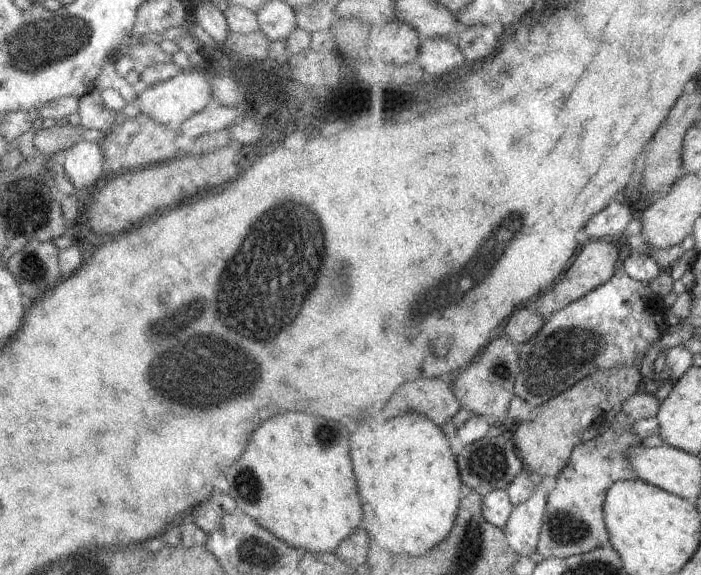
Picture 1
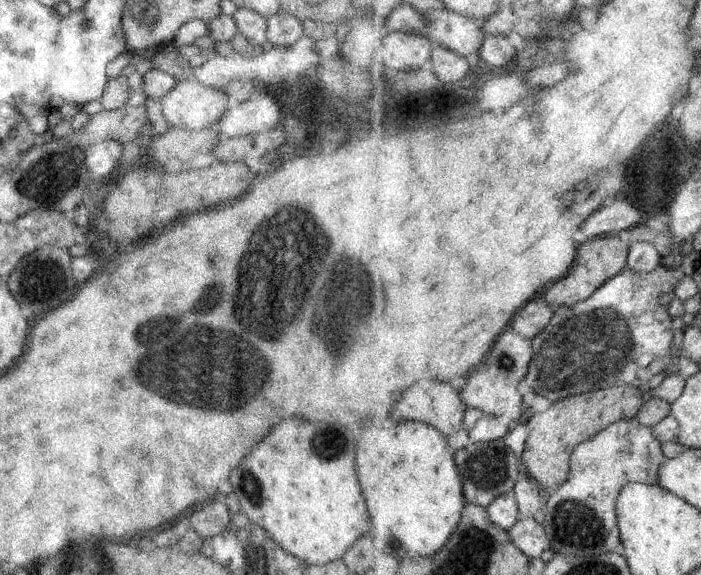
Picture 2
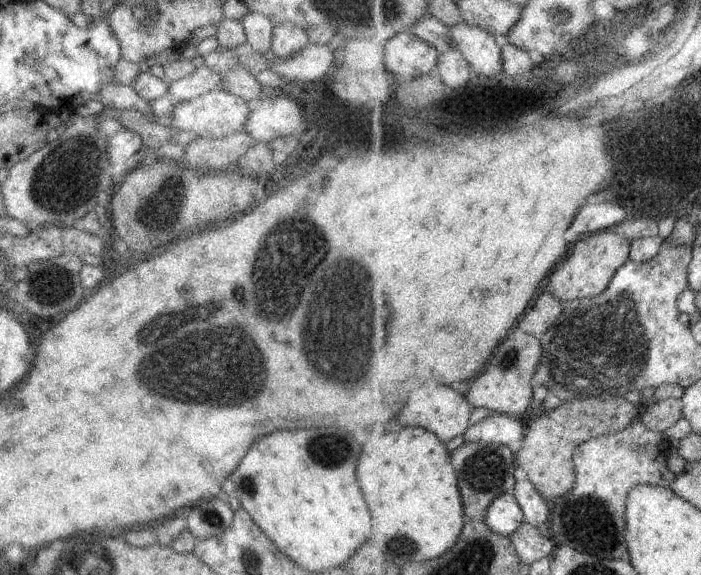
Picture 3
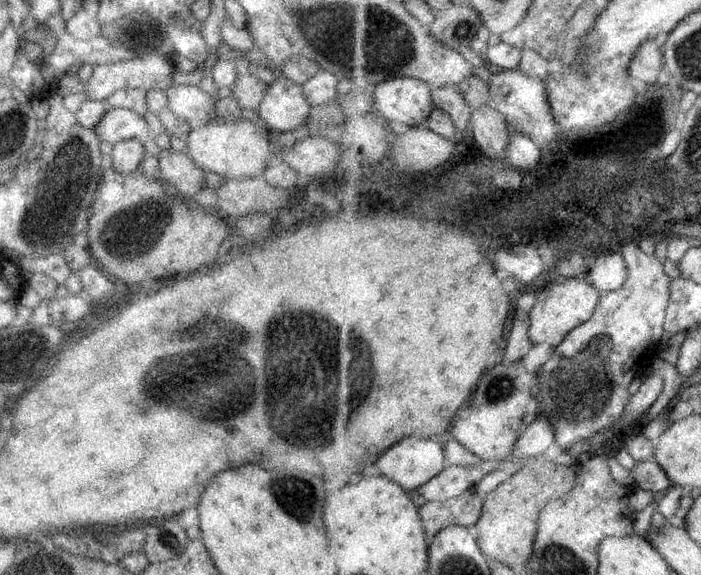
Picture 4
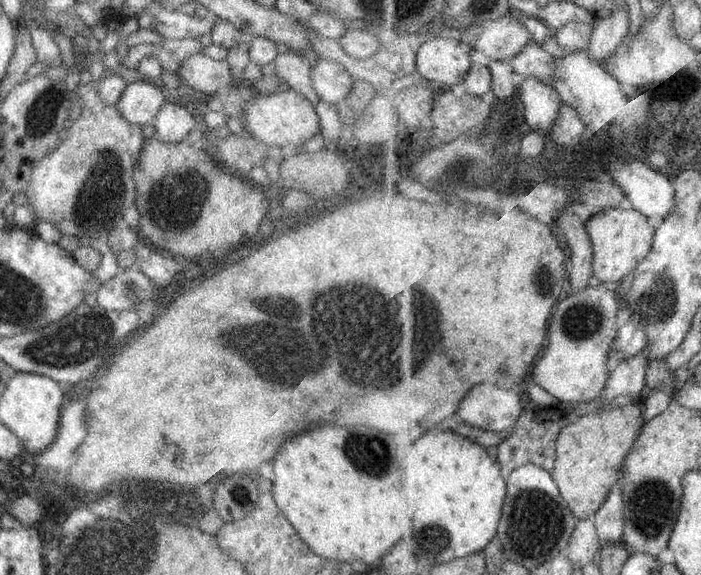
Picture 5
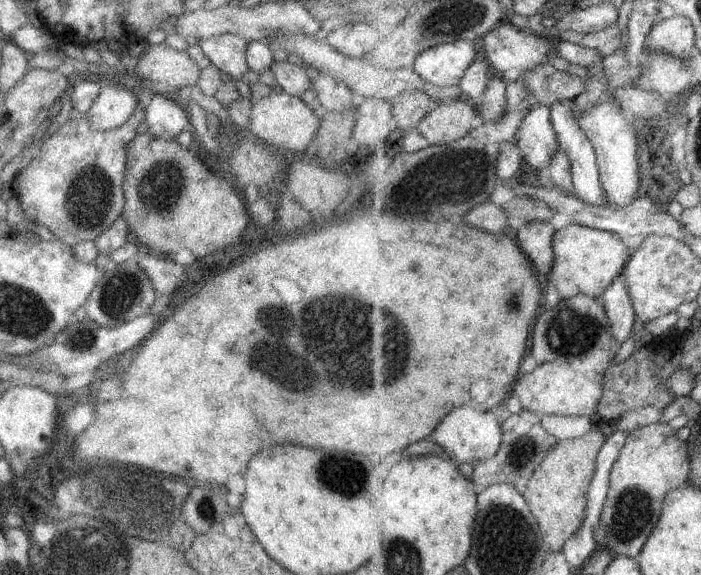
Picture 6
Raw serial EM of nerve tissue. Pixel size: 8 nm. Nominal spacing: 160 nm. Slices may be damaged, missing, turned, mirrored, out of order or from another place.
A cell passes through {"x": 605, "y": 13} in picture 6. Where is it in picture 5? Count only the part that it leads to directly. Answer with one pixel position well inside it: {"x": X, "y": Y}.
{"x": 558, "y": 15}

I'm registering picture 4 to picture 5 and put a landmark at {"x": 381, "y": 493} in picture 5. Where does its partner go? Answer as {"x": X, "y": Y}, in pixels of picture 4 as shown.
{"x": 307, "y": 543}

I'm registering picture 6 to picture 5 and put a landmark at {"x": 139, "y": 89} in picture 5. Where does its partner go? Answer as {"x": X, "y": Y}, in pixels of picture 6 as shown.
{"x": 127, "y": 90}

